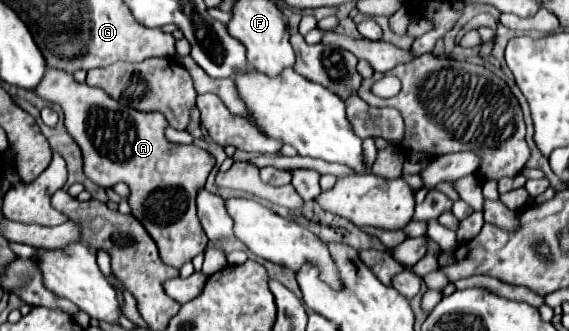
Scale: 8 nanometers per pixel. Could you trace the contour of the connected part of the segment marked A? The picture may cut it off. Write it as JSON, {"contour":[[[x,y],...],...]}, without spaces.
{"contour":[[[47,69],[37,93],[63,107],[67,131],[83,151],[85,177],[101,187],[125,183],[131,189],[131,211],[157,243],[163,263],[181,269],[195,255],[205,251],[209,239],[197,219],[195,197],[215,167],[213,155],[195,145],[167,141],[163,135],[167,119],[159,115],[159,111],[135,111],[111,99],[101,89],[77,83],[73,75],[65,71]]]}

